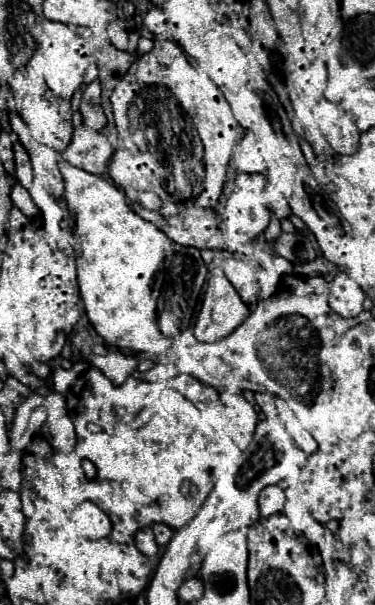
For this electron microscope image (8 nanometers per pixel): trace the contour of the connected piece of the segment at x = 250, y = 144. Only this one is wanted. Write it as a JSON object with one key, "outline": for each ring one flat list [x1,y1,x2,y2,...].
{"outline":[[246,134,236,152,234,152,234,164,238,166,238,170,242,172,250,172,250,174,262,174,266,170,266,164,260,156,260,152,254,148,254,138,252,134]]}

